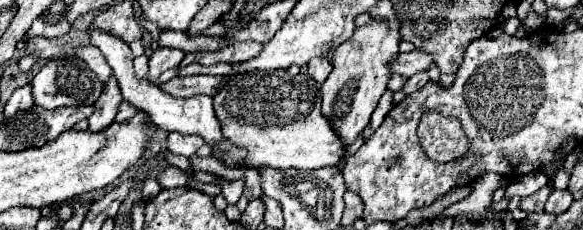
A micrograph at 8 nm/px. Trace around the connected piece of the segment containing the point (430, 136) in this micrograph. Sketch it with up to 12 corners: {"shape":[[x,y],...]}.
{"shape":[[423,115],[419,139],[429,159],[463,157],[469,147],[459,121]]}

